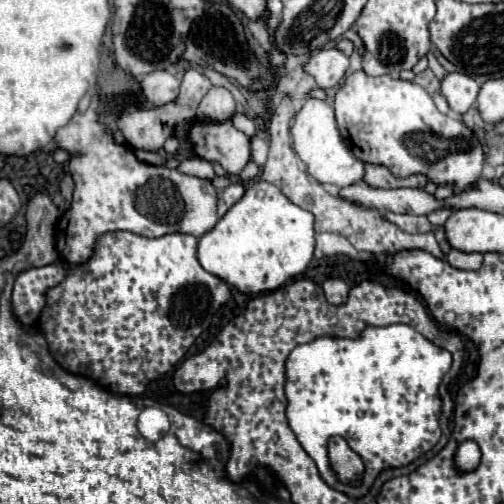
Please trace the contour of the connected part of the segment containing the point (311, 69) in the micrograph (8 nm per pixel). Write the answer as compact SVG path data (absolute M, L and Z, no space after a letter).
M316 50L304 60L304 70L314 76L316 84L320 88L332 88L336 86L342 76L348 70L348 56L344 56L340 50Z

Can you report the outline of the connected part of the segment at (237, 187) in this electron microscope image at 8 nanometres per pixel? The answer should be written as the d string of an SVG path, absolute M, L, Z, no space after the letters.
M230 184L228 188L224 188L220 192L220 200L218 200L218 216L222 218L226 214L226 210L232 204L236 204L242 196L244 196L244 186L242 184Z

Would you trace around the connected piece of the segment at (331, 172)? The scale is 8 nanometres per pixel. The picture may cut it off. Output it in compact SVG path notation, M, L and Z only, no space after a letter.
M306 100L302 108L298 110L294 124L290 128L292 140L294 140L294 152L298 158L308 166L308 174L316 178L322 184L334 184L338 188L356 184L364 178L364 162L360 162L352 150L344 144L336 120L334 120L334 108L324 100Z

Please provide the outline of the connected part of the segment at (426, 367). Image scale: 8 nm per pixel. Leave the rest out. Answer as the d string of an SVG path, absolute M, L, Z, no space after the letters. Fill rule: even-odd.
M392 324L392 326L368 326L362 330L358 338L338 338L338 336L318 336L314 342L306 342L296 346L286 358L286 418L292 422L292 432L296 434L302 448L316 462L320 476L339 492L346 492L352 498L364 496L374 476L384 468L408 466L414 458L428 452L440 438L438 414L440 414L440 398L438 384L442 376L450 370L452 354L426 336L416 332L408 324ZM341 436L356 450L366 469L360 486L337 483L339 480L332 471L328 458L328 440Z

